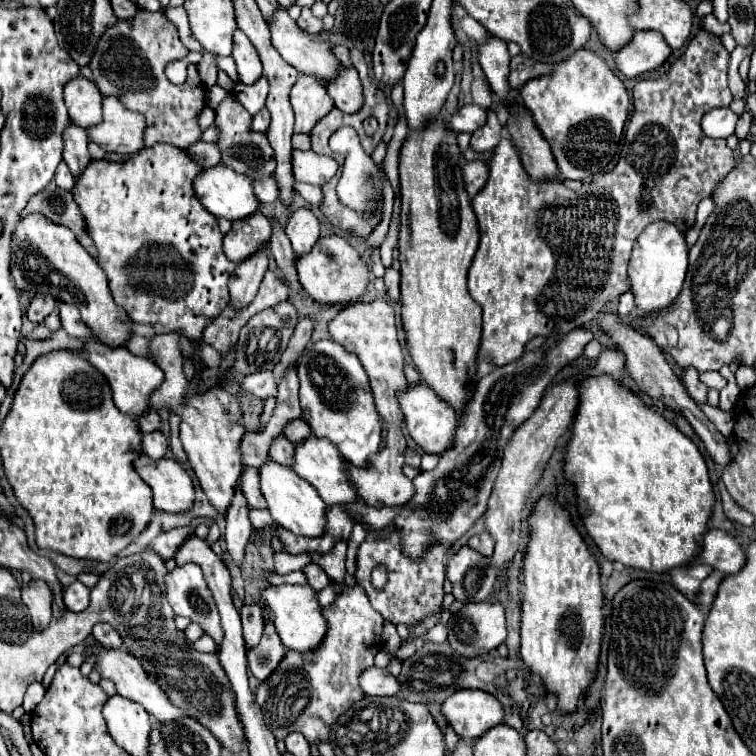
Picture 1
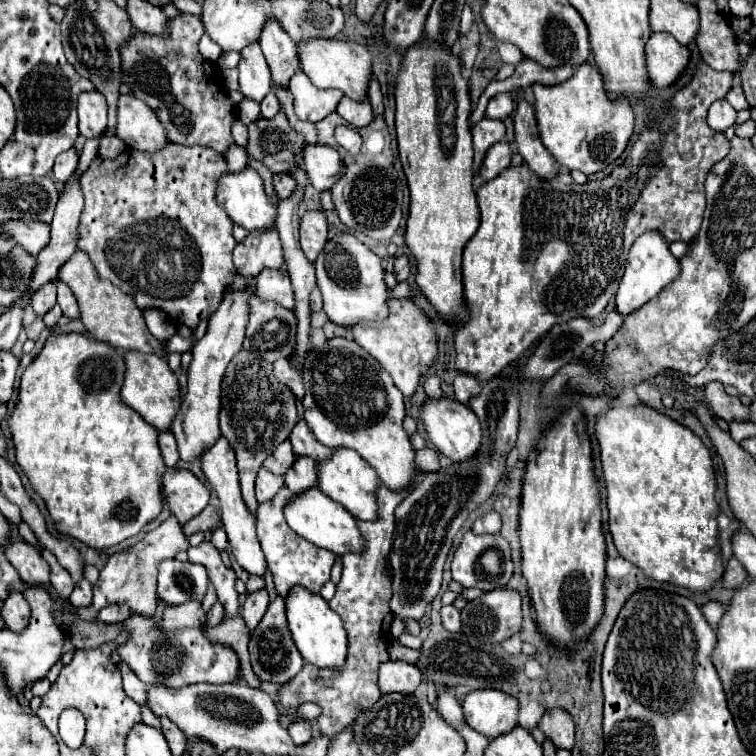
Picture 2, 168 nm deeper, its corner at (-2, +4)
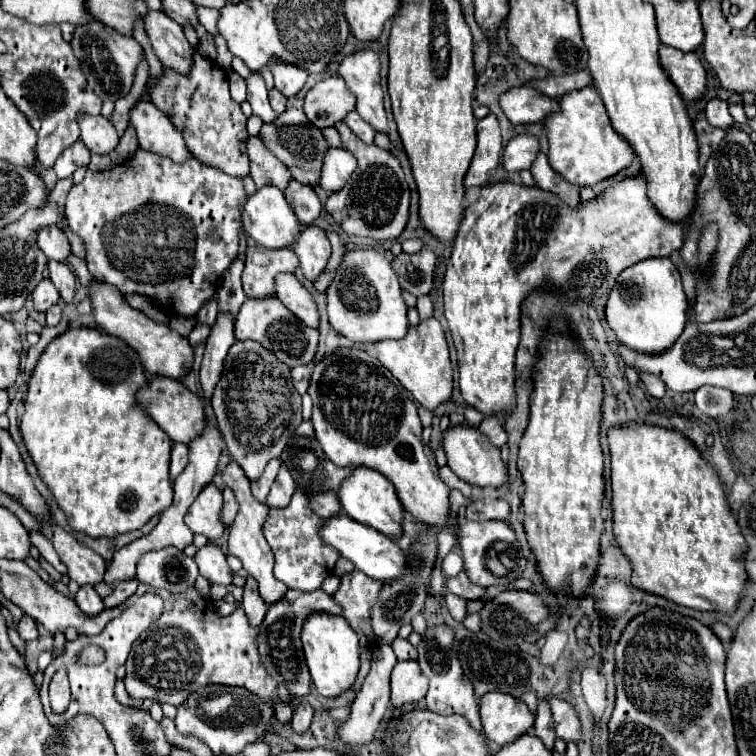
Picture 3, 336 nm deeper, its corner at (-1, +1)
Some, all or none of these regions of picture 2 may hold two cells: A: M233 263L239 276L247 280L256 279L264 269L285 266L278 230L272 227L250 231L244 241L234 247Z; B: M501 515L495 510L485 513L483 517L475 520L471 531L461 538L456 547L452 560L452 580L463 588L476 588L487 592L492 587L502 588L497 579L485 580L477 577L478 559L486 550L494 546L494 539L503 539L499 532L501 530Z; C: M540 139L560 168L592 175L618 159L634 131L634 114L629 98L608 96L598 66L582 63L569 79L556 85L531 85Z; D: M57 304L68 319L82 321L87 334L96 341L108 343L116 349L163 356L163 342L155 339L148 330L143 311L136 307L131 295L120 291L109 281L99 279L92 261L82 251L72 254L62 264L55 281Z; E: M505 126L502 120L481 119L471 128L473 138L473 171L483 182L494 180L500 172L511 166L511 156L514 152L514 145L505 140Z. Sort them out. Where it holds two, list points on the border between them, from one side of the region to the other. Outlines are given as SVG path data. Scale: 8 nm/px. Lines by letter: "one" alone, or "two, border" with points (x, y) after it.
A: one
B: two, border (471, 529), (475, 534), (499, 534)
C: one
D: two, border (56, 281), (63, 282), (74, 295), (78, 305), (79, 318)
E: two, border (504, 140), (495, 142), (485, 152), (477, 172)

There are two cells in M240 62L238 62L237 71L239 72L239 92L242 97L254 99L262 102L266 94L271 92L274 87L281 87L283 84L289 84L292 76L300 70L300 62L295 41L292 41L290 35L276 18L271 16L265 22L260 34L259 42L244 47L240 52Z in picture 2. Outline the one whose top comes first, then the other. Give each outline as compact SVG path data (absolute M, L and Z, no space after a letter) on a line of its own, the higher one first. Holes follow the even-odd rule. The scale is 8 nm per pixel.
M273 16L267 19L262 28L259 45L268 62L273 86L289 84L291 77L300 70L298 51L295 41Z
M259 42L244 47L240 52L239 61L237 71L241 96L262 102L274 86L268 62L261 51Z

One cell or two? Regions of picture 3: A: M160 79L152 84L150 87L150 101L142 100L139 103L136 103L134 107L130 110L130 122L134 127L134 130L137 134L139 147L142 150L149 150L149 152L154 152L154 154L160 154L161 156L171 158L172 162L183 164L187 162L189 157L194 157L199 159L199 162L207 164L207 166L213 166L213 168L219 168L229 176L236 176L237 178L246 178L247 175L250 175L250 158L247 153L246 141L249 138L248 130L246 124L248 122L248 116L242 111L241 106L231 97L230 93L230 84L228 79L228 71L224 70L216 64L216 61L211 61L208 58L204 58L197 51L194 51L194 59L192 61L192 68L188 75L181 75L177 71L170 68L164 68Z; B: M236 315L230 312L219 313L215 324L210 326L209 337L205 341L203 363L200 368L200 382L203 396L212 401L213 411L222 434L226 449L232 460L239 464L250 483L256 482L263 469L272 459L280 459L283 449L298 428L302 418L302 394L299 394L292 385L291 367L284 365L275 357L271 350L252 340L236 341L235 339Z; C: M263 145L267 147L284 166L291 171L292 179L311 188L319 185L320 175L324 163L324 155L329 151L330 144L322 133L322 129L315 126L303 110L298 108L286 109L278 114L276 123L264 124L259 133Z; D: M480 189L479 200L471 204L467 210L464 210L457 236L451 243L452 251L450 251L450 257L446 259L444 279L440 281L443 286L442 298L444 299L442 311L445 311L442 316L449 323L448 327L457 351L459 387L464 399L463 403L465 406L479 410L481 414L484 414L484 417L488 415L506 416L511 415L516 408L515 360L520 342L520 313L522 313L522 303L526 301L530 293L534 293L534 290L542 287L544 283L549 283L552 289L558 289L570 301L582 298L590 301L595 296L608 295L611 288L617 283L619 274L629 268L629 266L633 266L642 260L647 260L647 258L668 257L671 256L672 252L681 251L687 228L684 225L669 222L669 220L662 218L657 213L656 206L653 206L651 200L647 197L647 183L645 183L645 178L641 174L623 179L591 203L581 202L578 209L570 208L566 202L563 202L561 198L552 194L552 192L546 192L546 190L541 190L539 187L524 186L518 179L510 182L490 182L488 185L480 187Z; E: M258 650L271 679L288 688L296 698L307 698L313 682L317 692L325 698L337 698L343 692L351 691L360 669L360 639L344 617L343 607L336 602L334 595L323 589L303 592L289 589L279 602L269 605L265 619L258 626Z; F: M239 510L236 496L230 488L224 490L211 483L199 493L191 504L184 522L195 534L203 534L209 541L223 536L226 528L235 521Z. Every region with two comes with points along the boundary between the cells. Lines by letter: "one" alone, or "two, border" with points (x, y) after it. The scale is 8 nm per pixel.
A: two, border (150, 100), (181, 132), (192, 156)
B: two, border (235, 340), (228, 348), (224, 357), (220, 377), (211, 395), (212, 400)
C: one
D: one
E: two, border (343, 617), (312, 612), (301, 626), (301, 648), (312, 681)
F: two, border (222, 490), (221, 493), (224, 496), (224, 500), (221, 508), (221, 519), (228, 526)

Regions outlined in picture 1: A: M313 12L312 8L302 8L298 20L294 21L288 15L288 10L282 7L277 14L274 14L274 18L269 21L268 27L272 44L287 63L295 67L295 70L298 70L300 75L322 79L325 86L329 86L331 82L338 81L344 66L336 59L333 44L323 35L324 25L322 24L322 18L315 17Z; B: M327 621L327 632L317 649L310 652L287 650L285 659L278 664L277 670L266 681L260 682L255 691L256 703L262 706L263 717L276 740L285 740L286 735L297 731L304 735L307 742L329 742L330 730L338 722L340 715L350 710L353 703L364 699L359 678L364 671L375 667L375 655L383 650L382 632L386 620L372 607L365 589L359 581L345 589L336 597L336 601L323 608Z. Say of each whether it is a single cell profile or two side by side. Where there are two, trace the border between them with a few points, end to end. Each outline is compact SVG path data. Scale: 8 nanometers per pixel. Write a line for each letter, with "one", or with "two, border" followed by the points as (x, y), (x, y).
A: two, border (296, 20), (295, 22), (303, 30), (322, 35)
B: one

